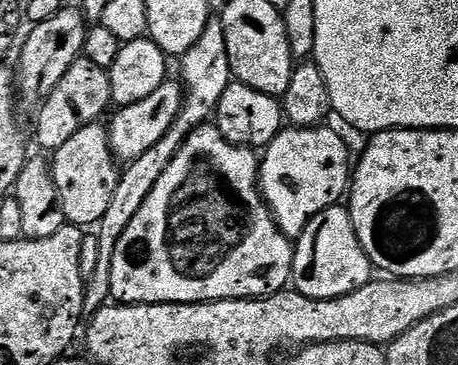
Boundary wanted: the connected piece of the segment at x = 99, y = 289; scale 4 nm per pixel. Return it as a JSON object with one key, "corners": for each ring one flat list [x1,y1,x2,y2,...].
{"corners":[[209,19,206,30,202,30,202,38,198,38,198,42,194,42,194,46,190,46,190,50,186,50,186,54,179,57,178,64,180,64,178,80,184,90,184,105,166,137,162,138,157,146,152,146,150,150,142,154,141,158,131,161,120,175,114,198,110,202,110,209,106,210,106,214,98,225,96,234,99,238,98,265,94,274,85,283,85,313,94,314,109,303,112,294,110,273,118,239,125,233,126,226,133,221,134,215,141,209,142,202,149,196,155,182,158,182,163,171,173,161,174,154,184,145,185,138,196,128,209,123,215,117,218,102,222,94,226,94,226,86,233,83,234,77,230,66,230,54,226,50,226,30,223,19]]}

